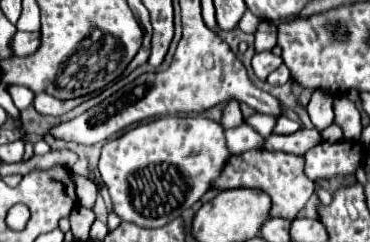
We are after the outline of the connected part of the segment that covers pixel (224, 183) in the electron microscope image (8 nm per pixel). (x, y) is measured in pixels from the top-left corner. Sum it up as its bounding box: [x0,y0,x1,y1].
[211,149,315,219]

